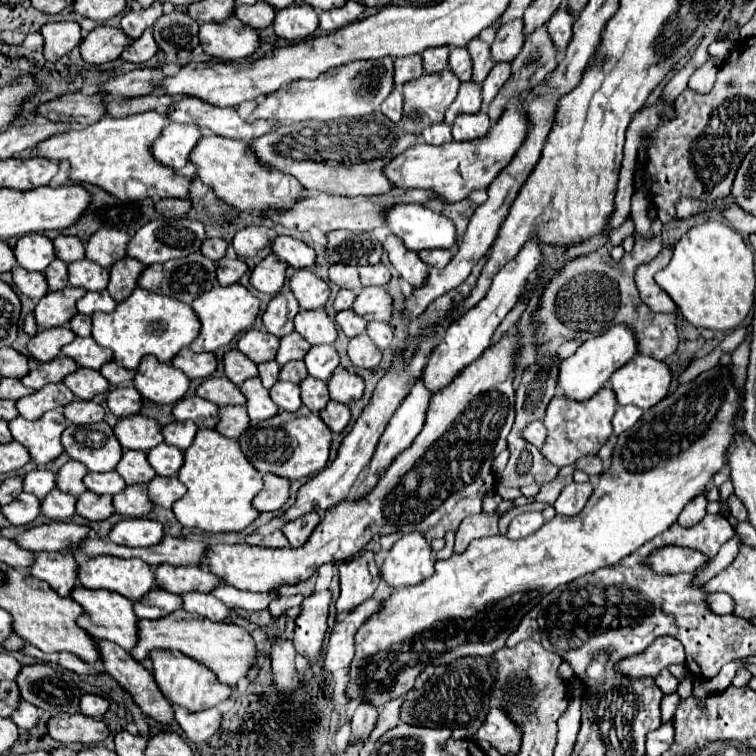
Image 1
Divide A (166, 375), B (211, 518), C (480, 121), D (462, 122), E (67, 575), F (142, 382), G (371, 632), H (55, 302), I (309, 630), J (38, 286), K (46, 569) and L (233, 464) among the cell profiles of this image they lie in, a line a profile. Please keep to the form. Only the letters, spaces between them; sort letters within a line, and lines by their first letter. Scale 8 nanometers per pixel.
A F
B L
C D
E K
G
H
I
J

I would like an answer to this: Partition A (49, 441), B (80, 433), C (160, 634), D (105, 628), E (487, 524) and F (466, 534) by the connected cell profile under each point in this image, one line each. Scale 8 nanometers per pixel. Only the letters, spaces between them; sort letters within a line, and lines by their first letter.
A
B
C
D
E F

